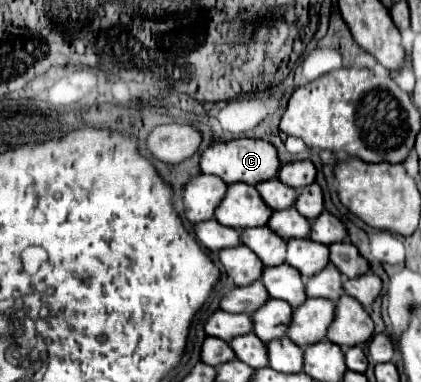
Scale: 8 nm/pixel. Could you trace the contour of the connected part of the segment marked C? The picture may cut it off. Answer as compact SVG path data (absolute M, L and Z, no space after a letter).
M239 138L231 142L215 142L201 154L201 170L203 174L215 174L227 184L245 182L245 184L259 184L265 180L271 180L279 172L279 156L277 148L271 142L265 140L251 140L251 138Z

